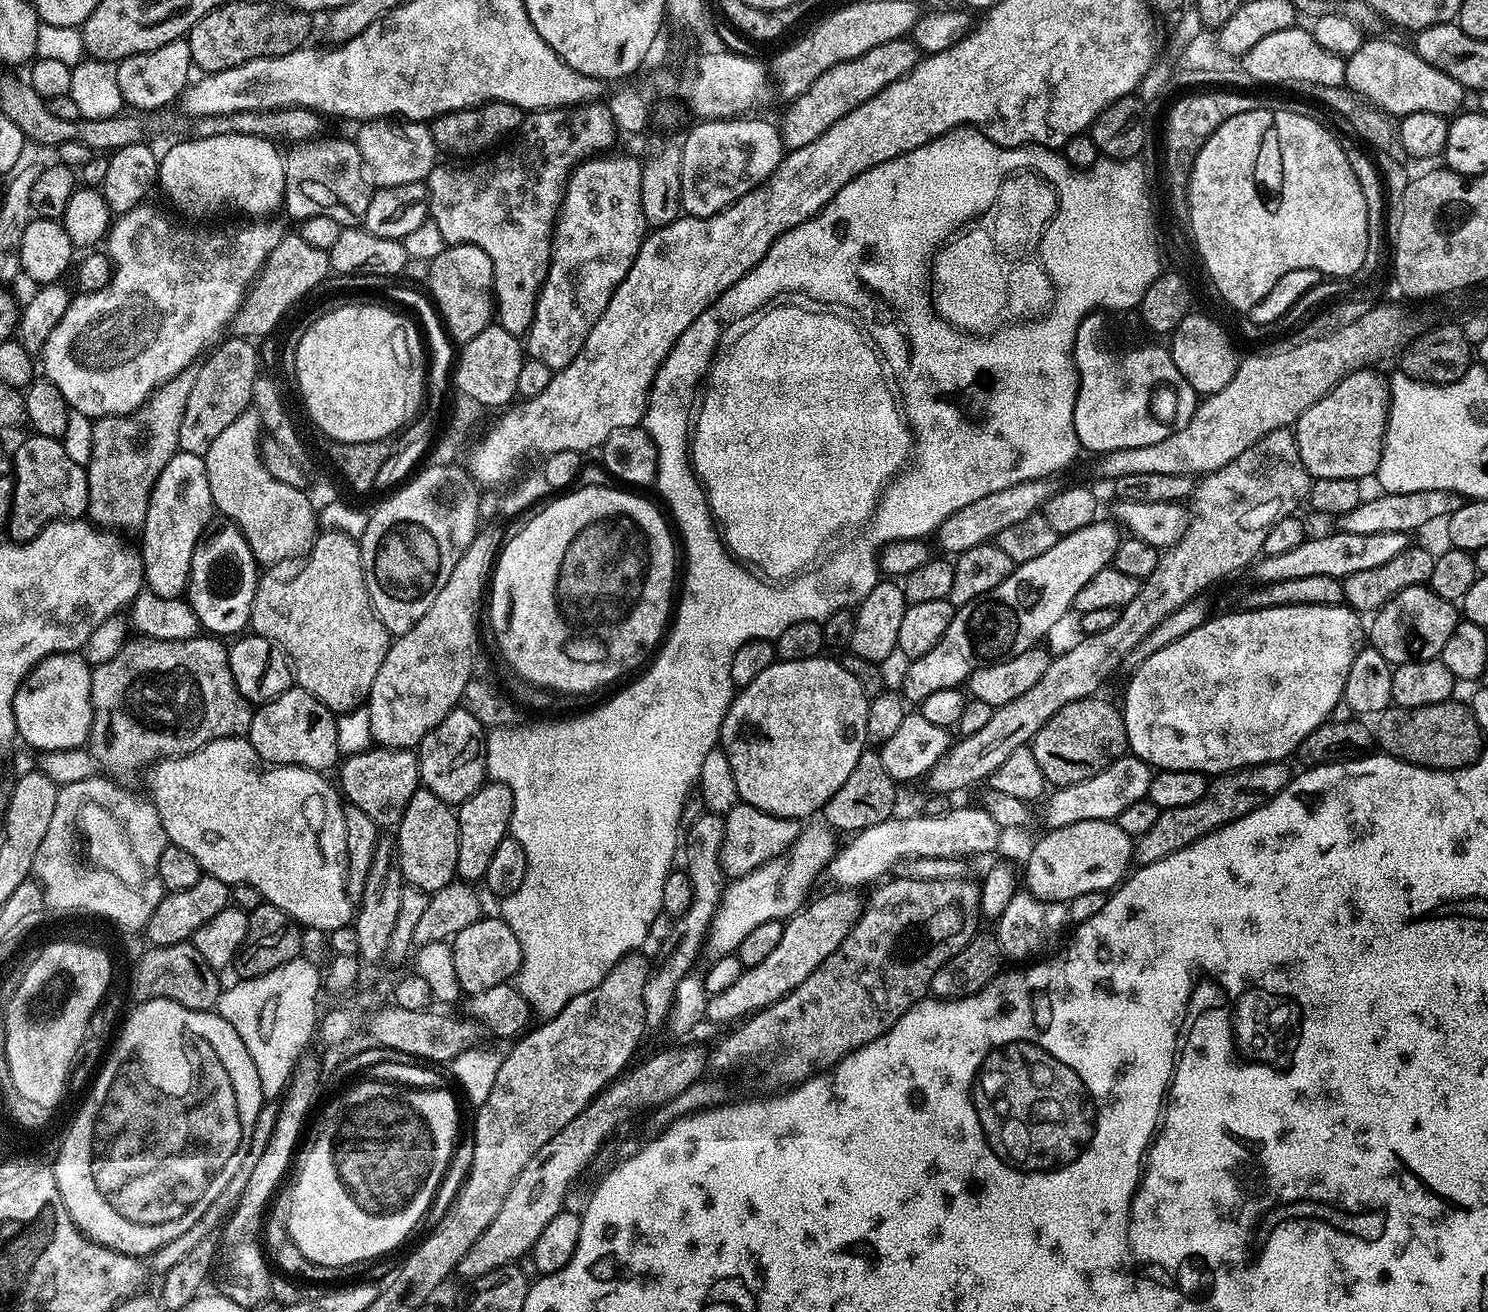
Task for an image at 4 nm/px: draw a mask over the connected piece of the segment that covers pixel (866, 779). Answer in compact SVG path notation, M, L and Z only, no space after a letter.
M866 750L854 770L850 770L850 778L834 790L834 794L826 801L822 809L823 823L837 833L848 832L855 834L866 830L870 826L878 826L878 822L886 822L893 819L896 808L897 781L886 774L886 766L882 766L882 758L879 751Z

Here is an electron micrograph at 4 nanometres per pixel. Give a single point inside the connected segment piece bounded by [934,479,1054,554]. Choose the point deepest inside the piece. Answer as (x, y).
(979, 523)

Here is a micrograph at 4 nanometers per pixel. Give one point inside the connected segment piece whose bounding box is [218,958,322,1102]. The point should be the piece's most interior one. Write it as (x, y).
(275, 1014)

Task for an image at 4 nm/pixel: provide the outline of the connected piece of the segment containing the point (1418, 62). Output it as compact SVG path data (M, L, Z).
M1365 39L1352 56L1347 57L1344 66L1344 84L1357 96L1375 104L1382 112L1399 118L1415 112L1429 112L1439 116L1451 117L1465 107L1466 89L1450 74L1434 70L1411 47L1395 44L1392 40Z

